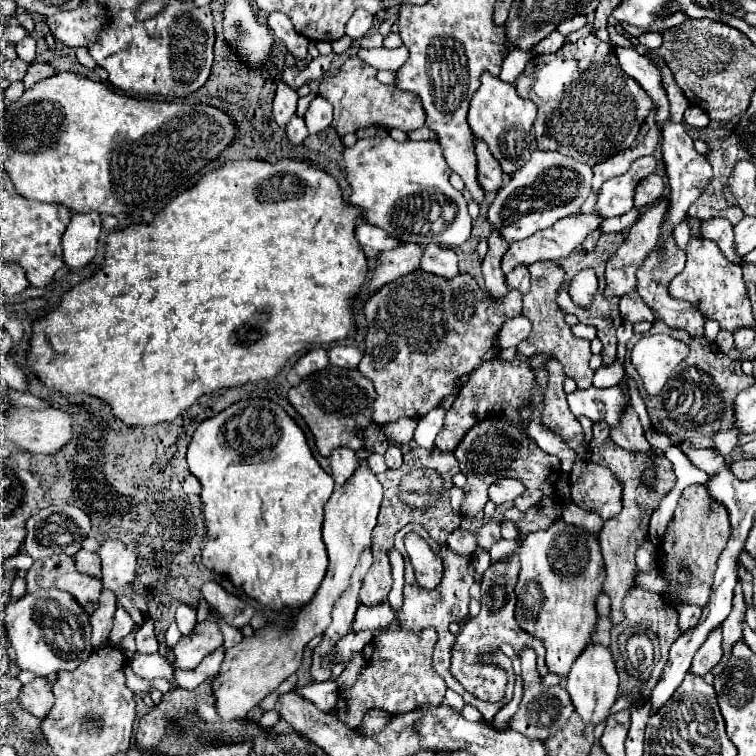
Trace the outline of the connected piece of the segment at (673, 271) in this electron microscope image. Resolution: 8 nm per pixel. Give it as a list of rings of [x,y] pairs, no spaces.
[[[668,239],[664,255],[656,255],[656,251],[652,251],[652,255],[648,255],[648,259],[644,259],[644,263],[640,265],[640,271],[638,271],[638,277],[636,277],[636,291],[640,293],[640,297],[644,299],[644,303],[654,311],[656,319],[662,319],[672,329],[682,327],[692,337],[702,337],[702,333],[704,333],[704,321],[706,321],[704,315],[700,315],[700,311],[696,307],[692,307],[688,301],[674,299],[668,293],[670,281],[678,273],[684,271],[684,265],[686,265],[686,253],[684,253],[684,249],[680,249],[674,239]]]

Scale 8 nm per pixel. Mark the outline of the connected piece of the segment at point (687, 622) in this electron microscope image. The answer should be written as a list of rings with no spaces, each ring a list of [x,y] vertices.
[[[680,605],[678,607],[678,615],[680,615],[680,631],[686,631],[690,627],[694,627],[700,619],[702,609],[696,605]]]

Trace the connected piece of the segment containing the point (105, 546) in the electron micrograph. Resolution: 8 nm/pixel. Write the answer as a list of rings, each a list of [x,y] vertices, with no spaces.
[[[106,539],[100,543],[96,553],[102,563],[104,589],[110,591],[128,589],[132,579],[136,577],[136,565],[138,565],[134,551],[126,547],[122,541]]]

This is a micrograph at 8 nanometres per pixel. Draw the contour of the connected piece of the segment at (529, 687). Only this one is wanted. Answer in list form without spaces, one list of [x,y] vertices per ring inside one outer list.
[[[524,649],[520,655],[520,661],[522,661],[522,677],[524,677],[524,699],[520,703],[518,713],[512,717],[510,727],[528,737],[528,723],[538,725],[542,729],[542,737],[538,737],[538,739],[546,739],[546,735],[552,735],[556,729],[564,727],[564,723],[572,715],[574,707],[572,707],[572,701],[570,701],[570,695],[566,689],[560,689],[560,685],[544,687],[540,683],[540,675],[536,671],[536,653],[532,649]]]

